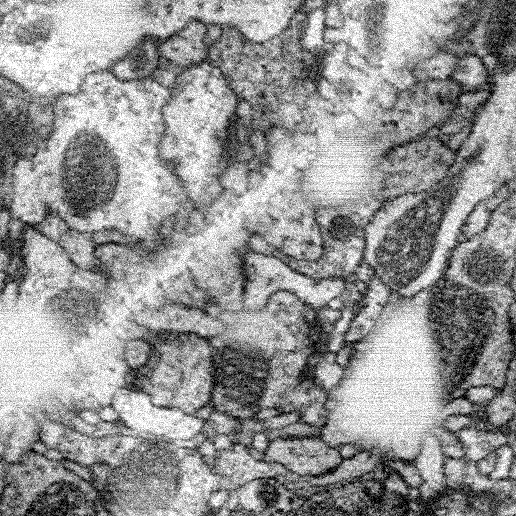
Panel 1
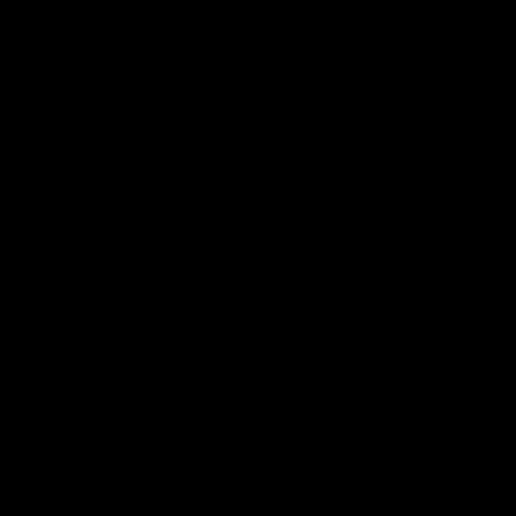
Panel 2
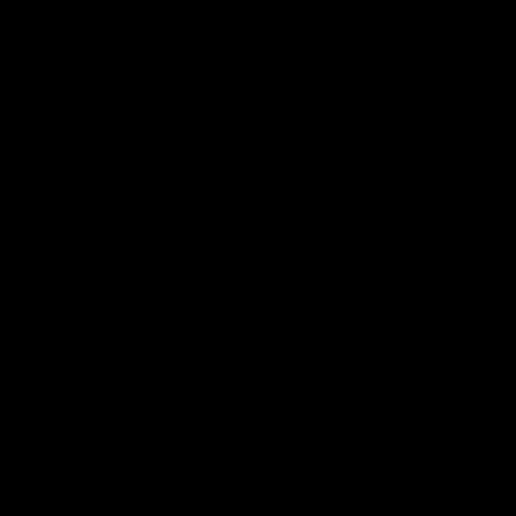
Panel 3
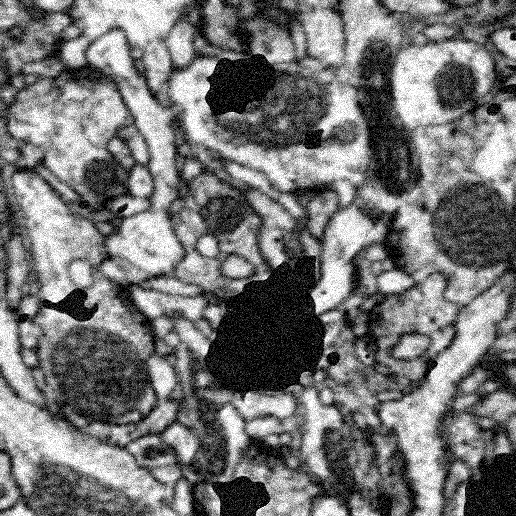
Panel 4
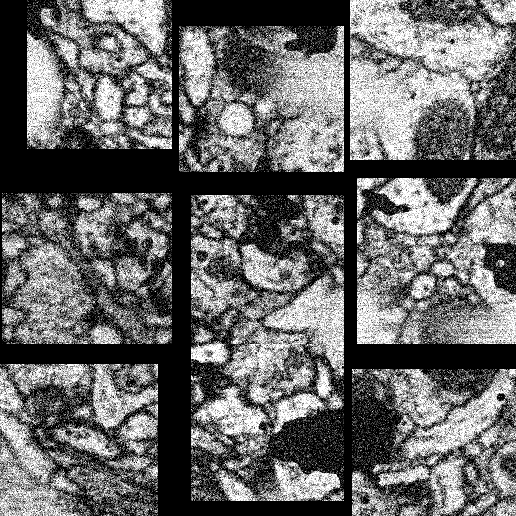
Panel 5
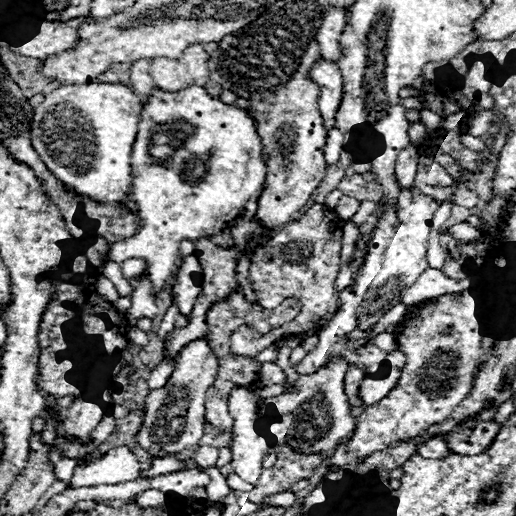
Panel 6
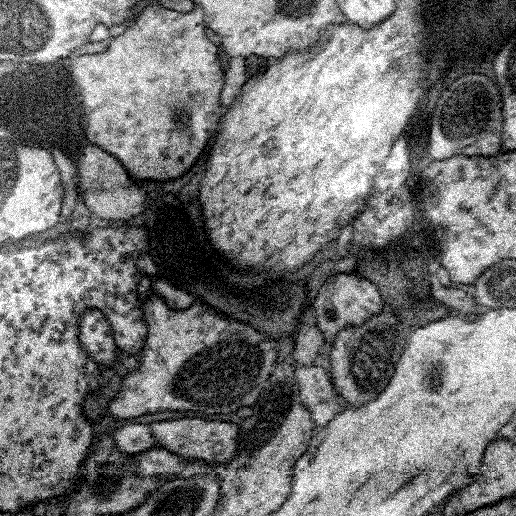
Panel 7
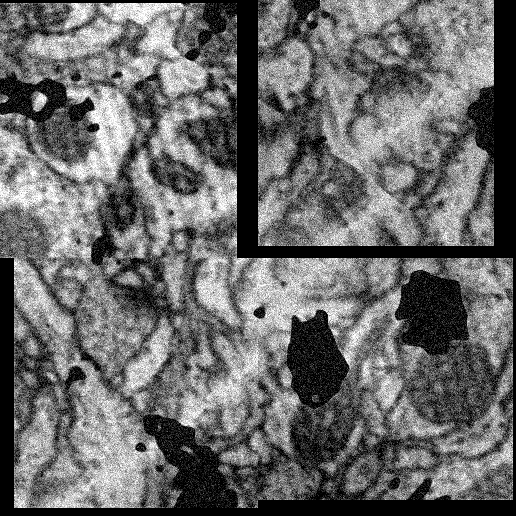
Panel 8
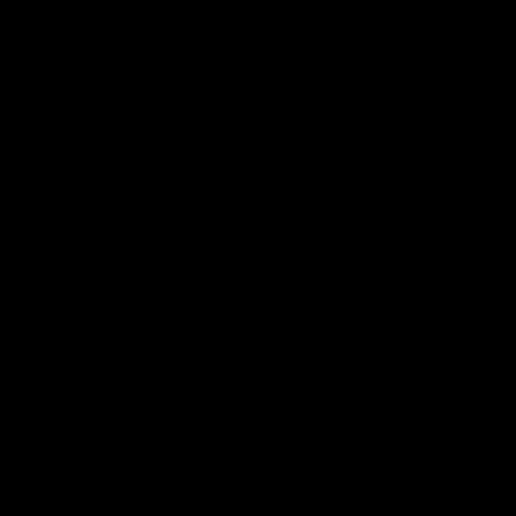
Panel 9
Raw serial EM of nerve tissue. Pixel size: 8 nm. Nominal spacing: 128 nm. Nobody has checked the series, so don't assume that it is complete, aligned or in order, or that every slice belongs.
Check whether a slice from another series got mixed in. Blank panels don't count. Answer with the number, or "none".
7

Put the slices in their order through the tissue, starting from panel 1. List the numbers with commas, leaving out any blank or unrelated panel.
1, 5, 6, 8, 4

